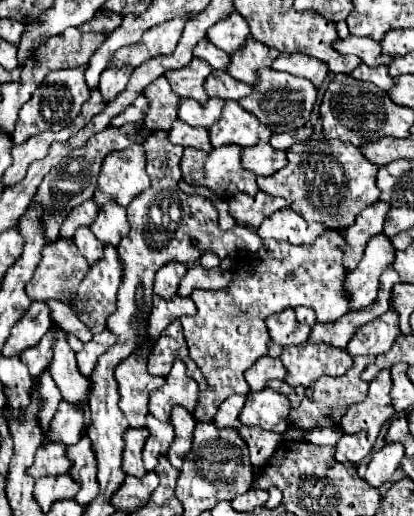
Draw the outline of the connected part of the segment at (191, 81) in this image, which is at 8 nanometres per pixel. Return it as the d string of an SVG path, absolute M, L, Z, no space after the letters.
M193 58L191 64L187 64L187 68L171 70L171 72L165 72L163 76L169 80L173 92L179 98L193 98L199 102L207 102L209 96L203 88L203 82L209 74L211 74L211 66L205 60Z

